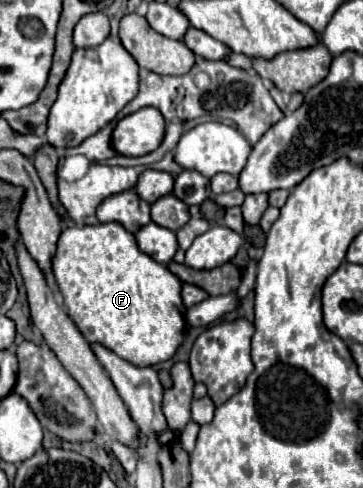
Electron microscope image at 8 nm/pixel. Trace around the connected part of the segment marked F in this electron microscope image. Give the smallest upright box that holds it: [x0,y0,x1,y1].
[53,222,187,366]

